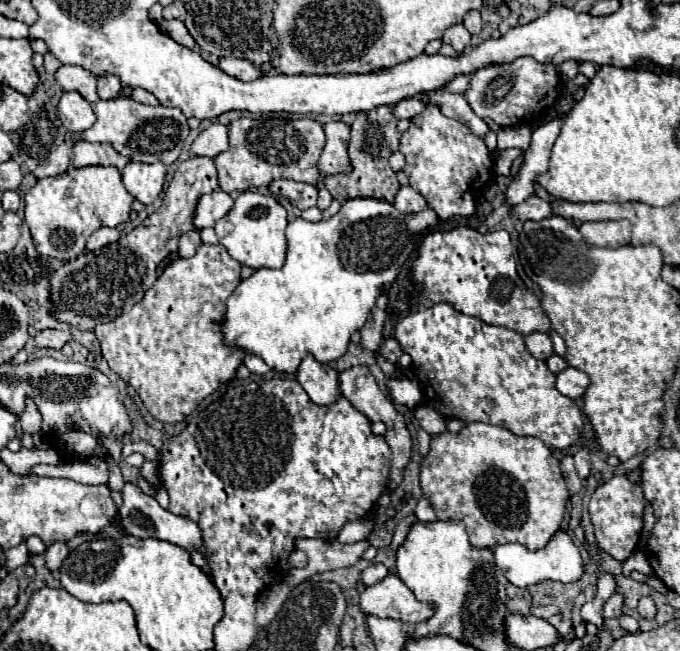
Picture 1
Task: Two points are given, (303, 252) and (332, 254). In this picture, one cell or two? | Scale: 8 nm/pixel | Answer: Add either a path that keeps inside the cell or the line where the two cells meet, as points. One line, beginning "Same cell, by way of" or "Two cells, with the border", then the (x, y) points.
Same cell, by way of (318, 262)

